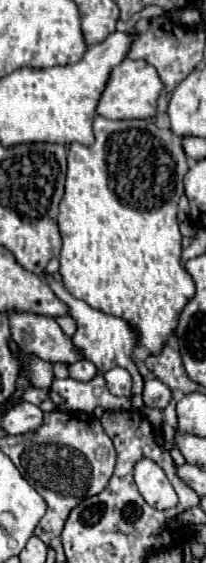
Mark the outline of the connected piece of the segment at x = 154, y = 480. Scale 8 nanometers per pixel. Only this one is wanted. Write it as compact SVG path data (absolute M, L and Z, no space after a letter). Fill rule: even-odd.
M145 458L138 461L134 466L133 477L141 496L153 508L167 510L177 504L177 494L173 486L169 484L163 468L153 460Z

